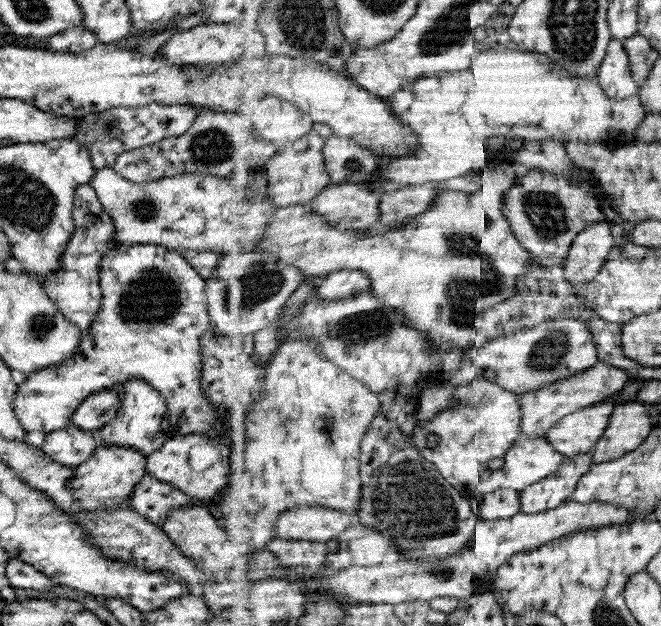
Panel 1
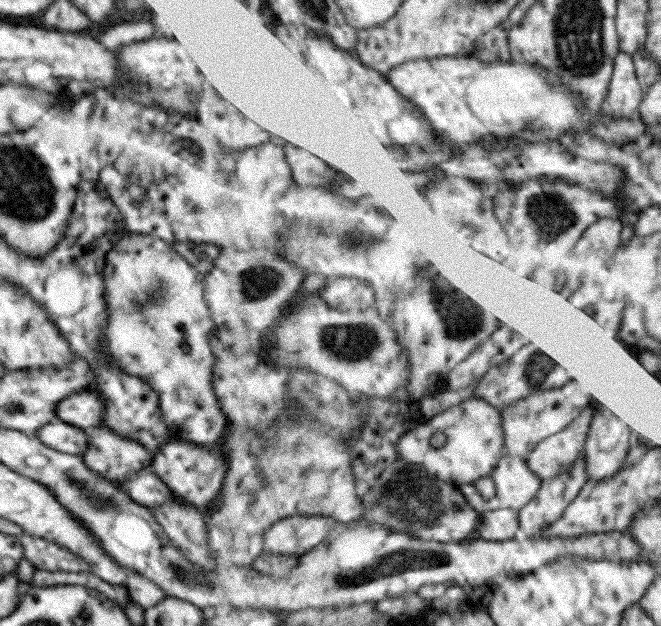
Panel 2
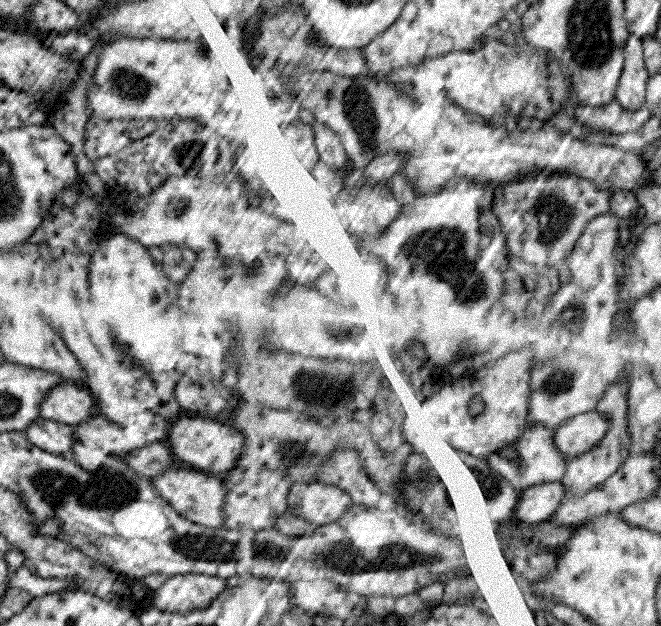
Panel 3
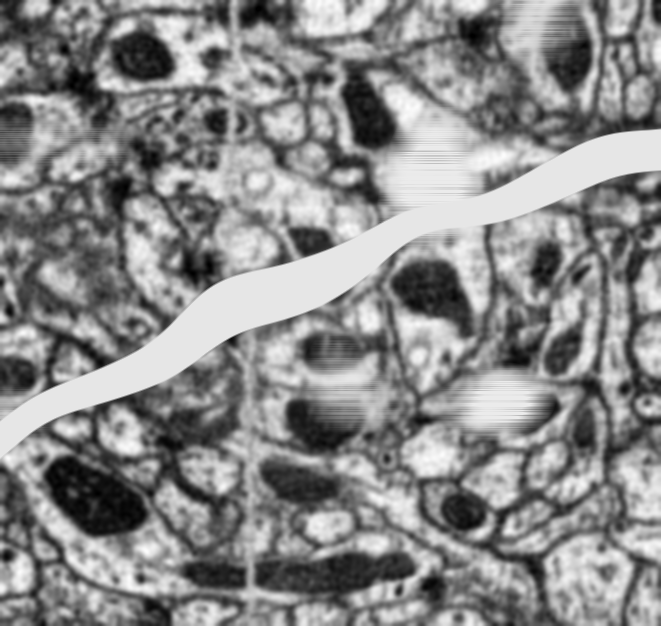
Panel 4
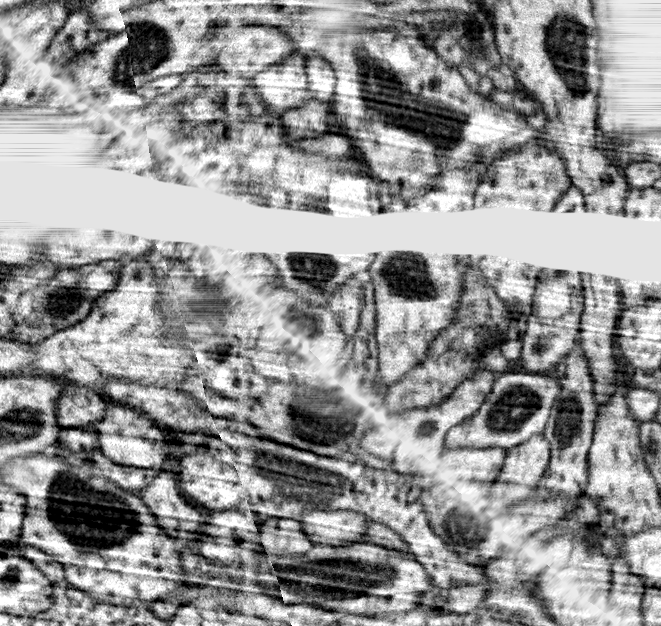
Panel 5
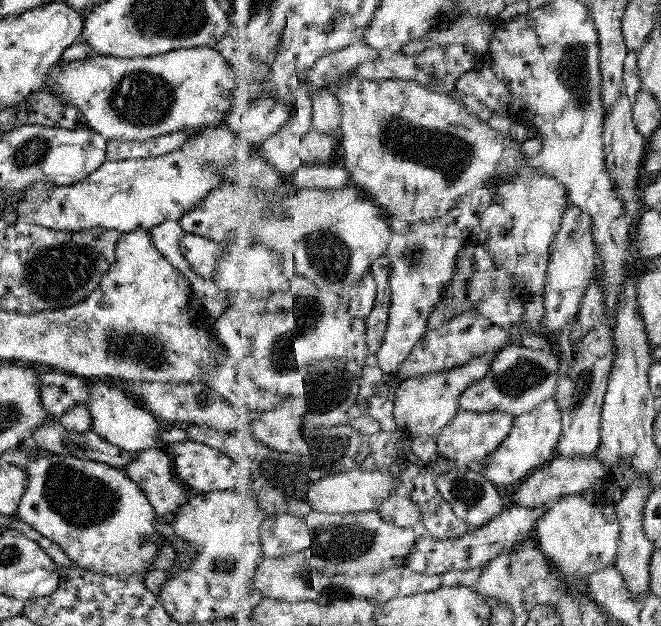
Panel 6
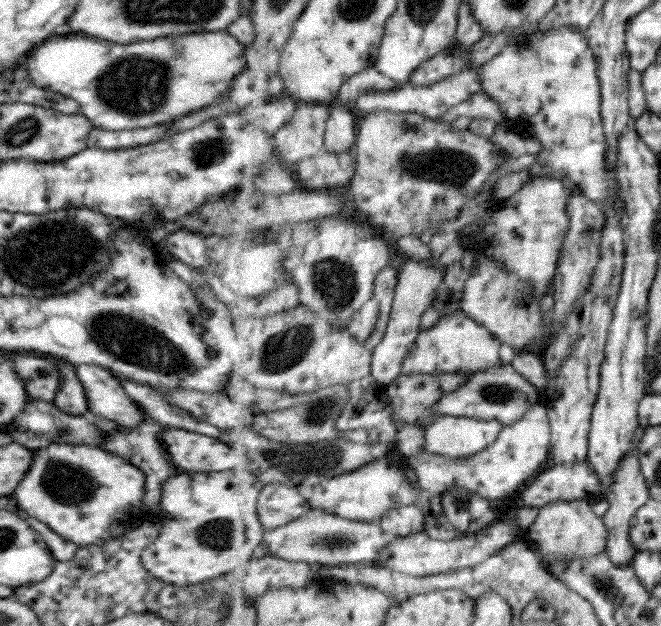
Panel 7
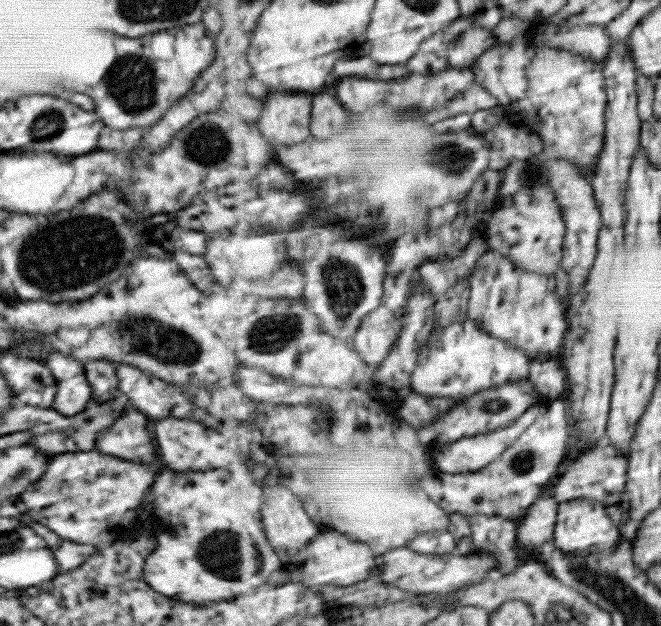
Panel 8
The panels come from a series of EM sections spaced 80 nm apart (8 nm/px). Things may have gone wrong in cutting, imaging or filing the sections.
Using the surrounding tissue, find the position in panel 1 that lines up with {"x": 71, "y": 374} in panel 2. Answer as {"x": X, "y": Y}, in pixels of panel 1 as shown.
{"x": 87, "y": 373}

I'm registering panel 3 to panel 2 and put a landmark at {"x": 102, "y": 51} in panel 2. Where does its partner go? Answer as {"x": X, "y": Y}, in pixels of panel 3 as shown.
{"x": 94, "y": 57}

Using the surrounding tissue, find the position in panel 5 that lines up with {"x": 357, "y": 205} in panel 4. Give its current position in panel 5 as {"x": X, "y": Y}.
{"x": 355, "y": 180}

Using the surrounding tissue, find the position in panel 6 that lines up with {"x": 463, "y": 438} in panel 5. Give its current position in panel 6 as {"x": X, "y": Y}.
{"x": 475, "y": 405}

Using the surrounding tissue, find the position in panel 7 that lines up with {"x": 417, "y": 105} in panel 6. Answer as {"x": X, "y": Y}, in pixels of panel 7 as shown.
{"x": 423, "y": 128}

